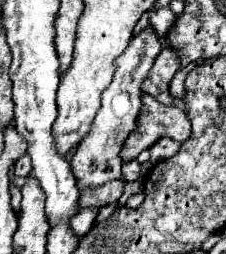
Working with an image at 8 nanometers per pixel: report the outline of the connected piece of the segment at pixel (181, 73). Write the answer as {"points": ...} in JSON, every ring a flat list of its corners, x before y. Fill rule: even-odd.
{"points":[[191,62,183,69,177,71,177,73,174,75,174,77,169,85,169,91,173,97,182,99,182,97,184,96,184,93,185,93,185,89,184,89,185,88,184,87,185,79,186,79,188,73,190,73,190,71,192,71,196,66,197,65,195,62]]}

